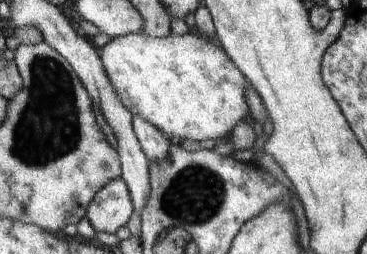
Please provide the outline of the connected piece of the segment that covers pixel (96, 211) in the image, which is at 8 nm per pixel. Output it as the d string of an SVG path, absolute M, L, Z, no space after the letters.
M119 177L95 194L87 207L86 217L92 230L115 234L127 224L133 210L130 192Z

